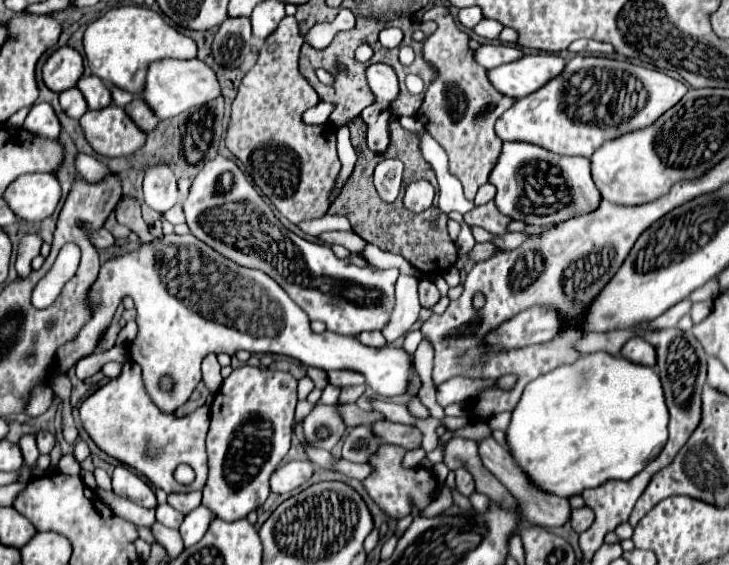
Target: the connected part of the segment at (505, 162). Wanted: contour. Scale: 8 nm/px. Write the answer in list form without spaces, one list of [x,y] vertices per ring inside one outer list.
[[[504,142],[502,154],[498,158],[498,164],[494,166],[490,174],[490,184],[498,188],[496,192],[496,206],[502,214],[510,216],[512,220],[522,220],[532,226],[550,226],[560,224],[564,220],[570,220],[572,216],[580,216],[580,212],[594,212],[600,206],[600,192],[592,180],[590,174],[590,160],[582,156],[558,156],[552,154],[536,144],[528,142]]]

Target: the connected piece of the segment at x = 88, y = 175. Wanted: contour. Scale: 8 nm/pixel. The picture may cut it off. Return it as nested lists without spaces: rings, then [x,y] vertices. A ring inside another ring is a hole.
[[[78,152],[78,156],[76,156],[76,170],[84,180],[92,180],[92,182],[100,180],[100,176],[106,176],[110,172],[94,156],[88,156],[88,154],[82,154],[82,152]]]

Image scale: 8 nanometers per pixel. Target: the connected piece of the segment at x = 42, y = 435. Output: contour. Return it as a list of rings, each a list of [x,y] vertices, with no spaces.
[[[40,430],[38,434],[36,434],[36,442],[38,442],[38,450],[42,452],[42,454],[50,454],[50,450],[54,448],[54,434],[52,432],[48,432],[48,430]]]

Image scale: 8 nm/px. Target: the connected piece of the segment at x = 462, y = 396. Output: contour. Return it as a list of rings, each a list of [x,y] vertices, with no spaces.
[[[450,378],[448,382],[440,384],[438,386],[438,392],[436,392],[436,398],[438,398],[438,404],[442,408],[446,408],[448,404],[454,404],[454,402],[464,402],[464,400],[470,400],[472,396],[476,396],[480,392],[480,384],[478,380],[472,382],[468,378]]]

